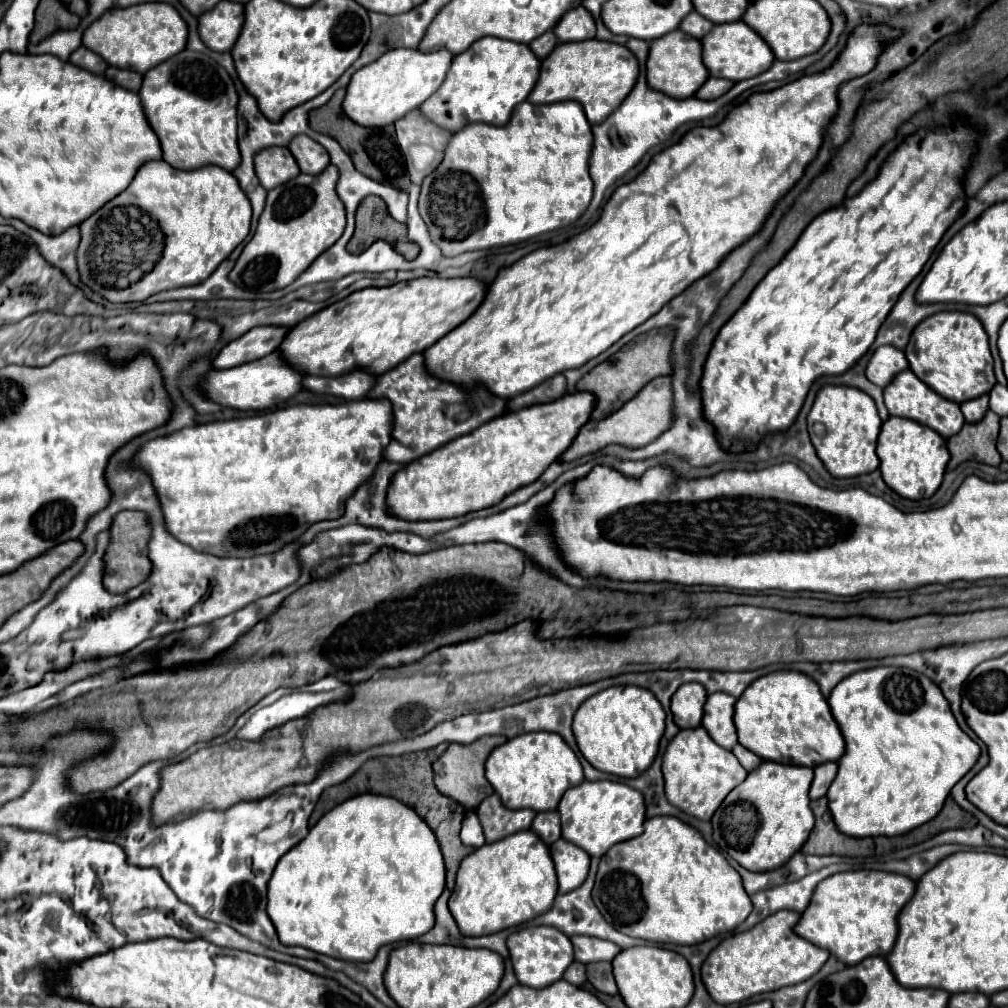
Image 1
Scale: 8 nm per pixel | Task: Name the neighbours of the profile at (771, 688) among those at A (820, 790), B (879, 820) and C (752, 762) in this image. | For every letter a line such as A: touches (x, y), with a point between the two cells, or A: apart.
A: touches (825, 761)
B: touches (838, 727)
C: touches (751, 751)

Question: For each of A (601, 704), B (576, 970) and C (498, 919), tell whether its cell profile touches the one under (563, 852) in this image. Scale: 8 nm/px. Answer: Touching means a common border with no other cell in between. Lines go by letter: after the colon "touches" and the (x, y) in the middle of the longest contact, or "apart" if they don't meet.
A: apart
B: apart
C: touches (553, 868)

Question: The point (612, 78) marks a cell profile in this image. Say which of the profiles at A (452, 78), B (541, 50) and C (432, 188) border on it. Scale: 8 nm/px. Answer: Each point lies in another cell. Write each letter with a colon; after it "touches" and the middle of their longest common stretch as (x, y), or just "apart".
A: touches (536, 80)
B: touches (550, 52)
C: touches (563, 101)

